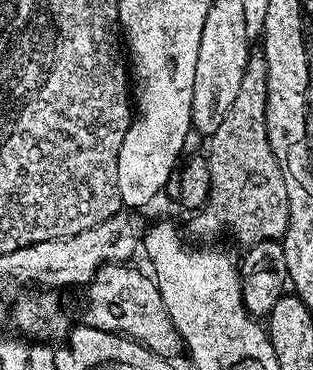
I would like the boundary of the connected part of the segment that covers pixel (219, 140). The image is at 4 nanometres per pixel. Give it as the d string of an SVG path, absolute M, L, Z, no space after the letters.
M250 52L243 83L223 115L223 123L207 137L207 167L211 167L209 199L192 214L189 229L197 237L230 233L241 247L261 240L281 241L289 226L287 183L267 139L267 63L264 52Z

